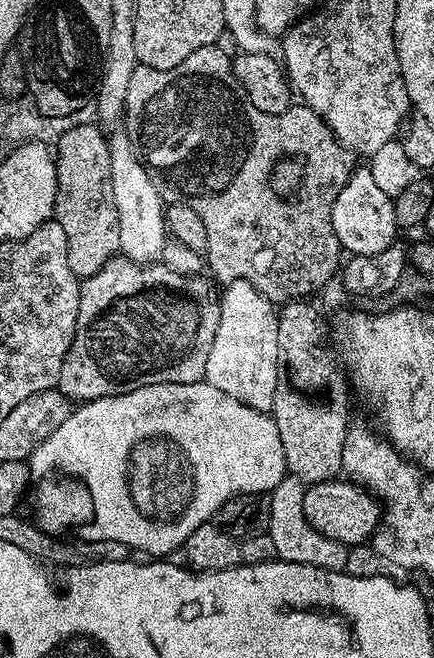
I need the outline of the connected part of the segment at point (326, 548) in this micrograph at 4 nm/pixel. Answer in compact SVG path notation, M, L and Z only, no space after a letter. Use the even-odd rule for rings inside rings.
M288 474L278 486L274 486L268 500L268 537L274 542L277 557L291 564L302 566L318 566L322 570L343 572L346 566L346 554L349 545L334 542L334 538L326 538L326 534L318 534L310 522L306 522L306 514L302 510L302 498L305 485L301 484L295 476Z

